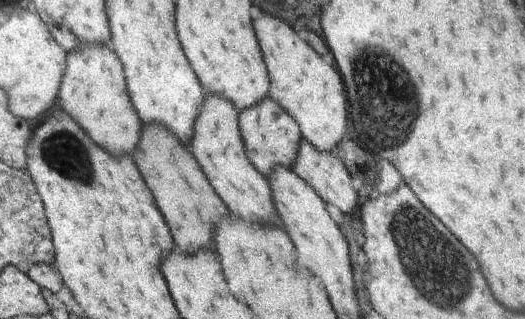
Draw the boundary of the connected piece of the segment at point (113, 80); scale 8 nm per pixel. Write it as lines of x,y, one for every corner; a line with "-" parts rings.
86,44
69,54
65,74
62,76
62,90
59,91
59,108
67,111
75,122
86,130
91,140
111,155
132,154
134,148
141,142
143,122
133,106
125,82
125,69
122,61
109,45

